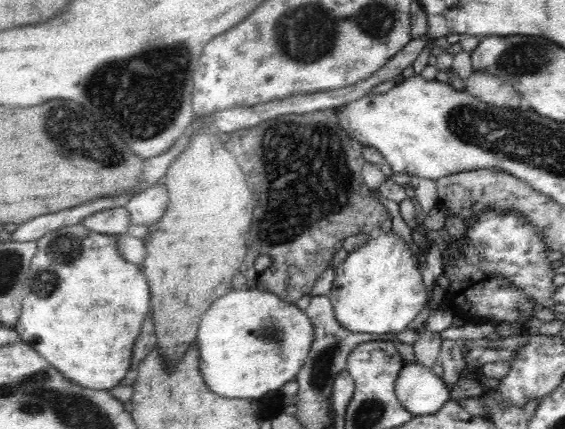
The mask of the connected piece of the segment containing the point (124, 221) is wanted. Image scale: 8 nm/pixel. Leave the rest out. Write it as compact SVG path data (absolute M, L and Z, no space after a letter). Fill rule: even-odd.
M116 206L84 217L81 225L95 233L116 236L128 231L132 225L130 221L132 220L130 220L130 214L126 211L125 206Z

